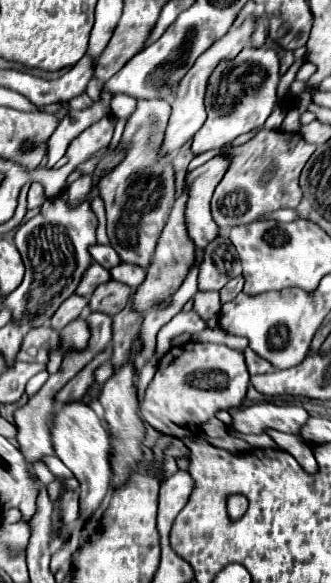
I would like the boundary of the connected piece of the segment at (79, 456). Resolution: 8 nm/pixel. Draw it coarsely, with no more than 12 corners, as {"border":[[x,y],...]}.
{"border":[[68,403],[52,445],[80,481],[80,527],[112,483],[112,439],[98,415]]}

